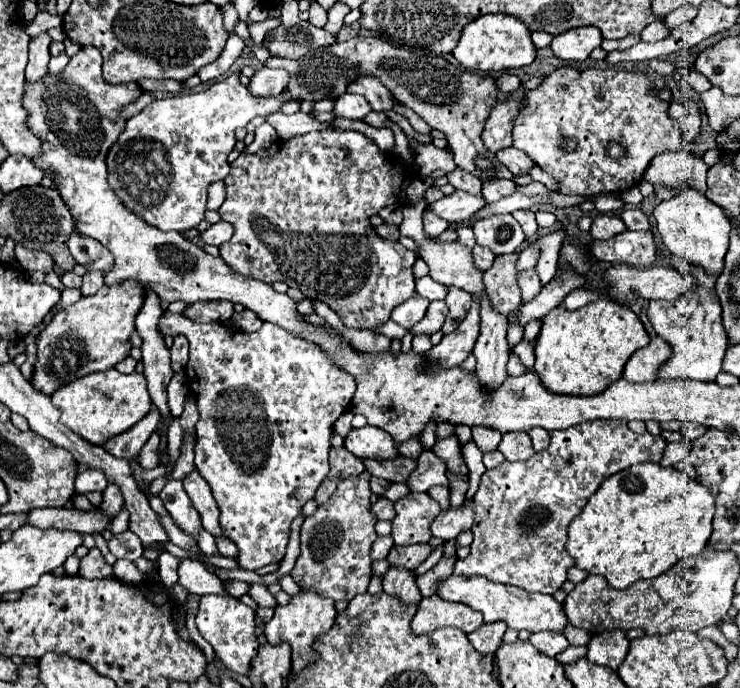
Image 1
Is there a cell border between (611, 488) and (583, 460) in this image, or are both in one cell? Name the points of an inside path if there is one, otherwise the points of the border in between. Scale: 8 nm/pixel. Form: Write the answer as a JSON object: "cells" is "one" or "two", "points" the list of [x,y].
{"cells":"two","points":[[587,503],[588,499],[598,490],[598,487],[604,482],[605,478],[630,468]]}

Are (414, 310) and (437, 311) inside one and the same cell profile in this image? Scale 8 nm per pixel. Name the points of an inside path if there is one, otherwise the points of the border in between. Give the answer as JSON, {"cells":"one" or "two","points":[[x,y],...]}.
{"cells":"two","points":[[411,330],[416,323],[419,323],[424,318],[431,302]]}

